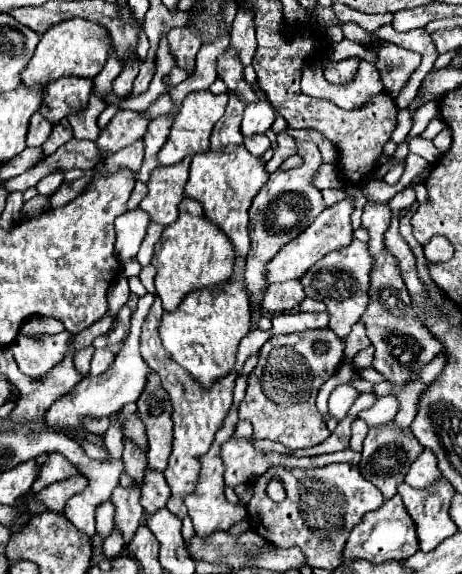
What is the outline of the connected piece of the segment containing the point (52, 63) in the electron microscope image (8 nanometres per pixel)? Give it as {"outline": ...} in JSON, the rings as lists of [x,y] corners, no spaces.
{"outline":[[[71,18],[59,24],[53,24],[47,32],[41,34],[41,40],[35,48],[33,58],[21,72],[21,82],[27,88],[47,86],[49,82],[63,76],[79,76],[79,78],[95,78],[105,60],[109,56],[109,40],[107,30],[95,22],[83,18]]]}

